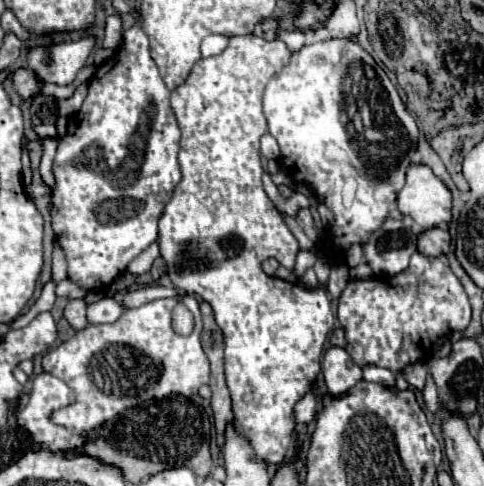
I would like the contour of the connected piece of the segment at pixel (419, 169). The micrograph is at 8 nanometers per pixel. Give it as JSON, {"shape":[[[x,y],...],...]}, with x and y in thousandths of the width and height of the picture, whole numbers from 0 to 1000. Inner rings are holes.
{"shape":[[[853,337],[841,350],[841,374],[820,399],[820,428],[849,444],[878,473],[932,457],[932,391],[886,342]]]}

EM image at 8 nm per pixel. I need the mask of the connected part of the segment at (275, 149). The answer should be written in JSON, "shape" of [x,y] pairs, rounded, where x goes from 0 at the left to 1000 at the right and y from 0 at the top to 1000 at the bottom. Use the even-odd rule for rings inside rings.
{"shape":[[[543,276],[543,284],[539,284],[539,317],[552,329],[572,329],[576,325],[576,300],[572,300],[572,292],[568,292],[568,284],[560,276]]]}

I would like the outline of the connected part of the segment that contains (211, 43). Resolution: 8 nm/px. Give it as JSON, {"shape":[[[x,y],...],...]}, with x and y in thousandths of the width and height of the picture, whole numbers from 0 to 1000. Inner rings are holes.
{"shape":[[[432,74],[419,82],[415,91],[415,111],[419,115],[444,115],[444,111],[457,111],[465,99],[469,99],[469,78],[457,78],[457,74]]]}

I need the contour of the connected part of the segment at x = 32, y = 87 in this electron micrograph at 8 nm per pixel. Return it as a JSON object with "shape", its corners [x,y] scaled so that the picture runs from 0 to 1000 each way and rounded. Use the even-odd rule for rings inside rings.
{"shape":[[[39,140],[27,148],[27,177],[35,185],[35,193],[48,202],[48,206],[60,206],[76,193],[76,181],[81,181],[81,160],[68,152],[68,144],[60,140]]]}

